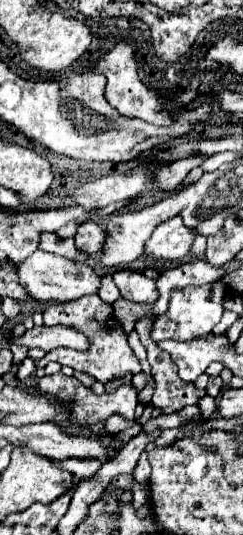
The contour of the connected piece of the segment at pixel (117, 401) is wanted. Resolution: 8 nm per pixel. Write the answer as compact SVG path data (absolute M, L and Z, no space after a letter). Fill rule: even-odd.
M62 372L40 378L38 390L40 390L40 392L54 392L54 396L58 396L60 400L70 400L70 404L72 404L72 406L70 406L70 410L72 410L70 422L72 422L72 424L78 424L78 426L88 426L88 428L90 428L92 432L96 432L96 434L102 434L102 432L104 432L104 420L106 420L110 414L122 414L124 418L134 420L134 408L136 408L136 404L138 404L136 388L134 388L132 384L122 384L122 386L118 386L118 388L112 390L112 392L104 392L102 396L96 396L96 394L92 392L92 388L86 388L80 380L76 380L74 376L64 376Z

